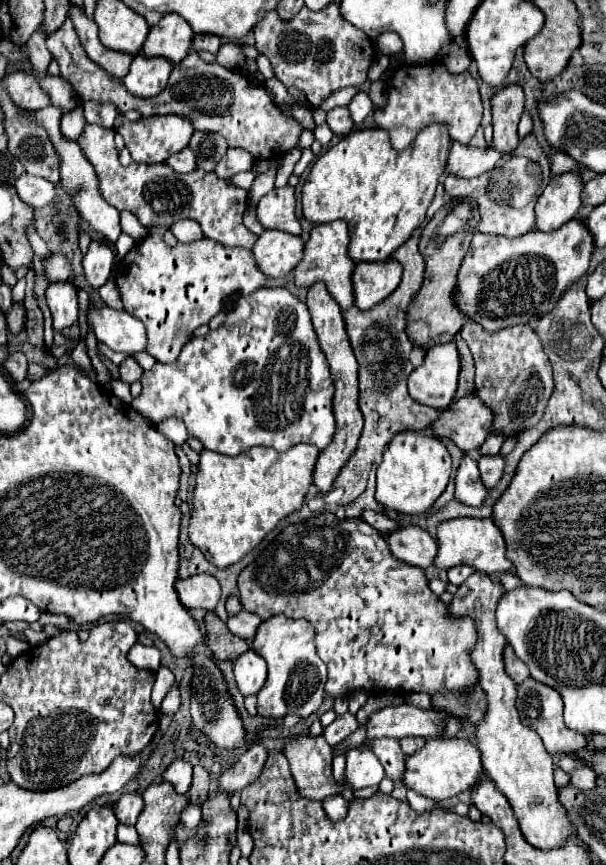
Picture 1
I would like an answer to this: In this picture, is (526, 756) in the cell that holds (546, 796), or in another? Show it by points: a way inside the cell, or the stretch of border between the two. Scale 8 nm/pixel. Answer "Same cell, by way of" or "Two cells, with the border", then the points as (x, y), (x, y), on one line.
Same cell, by way of (536, 771)

